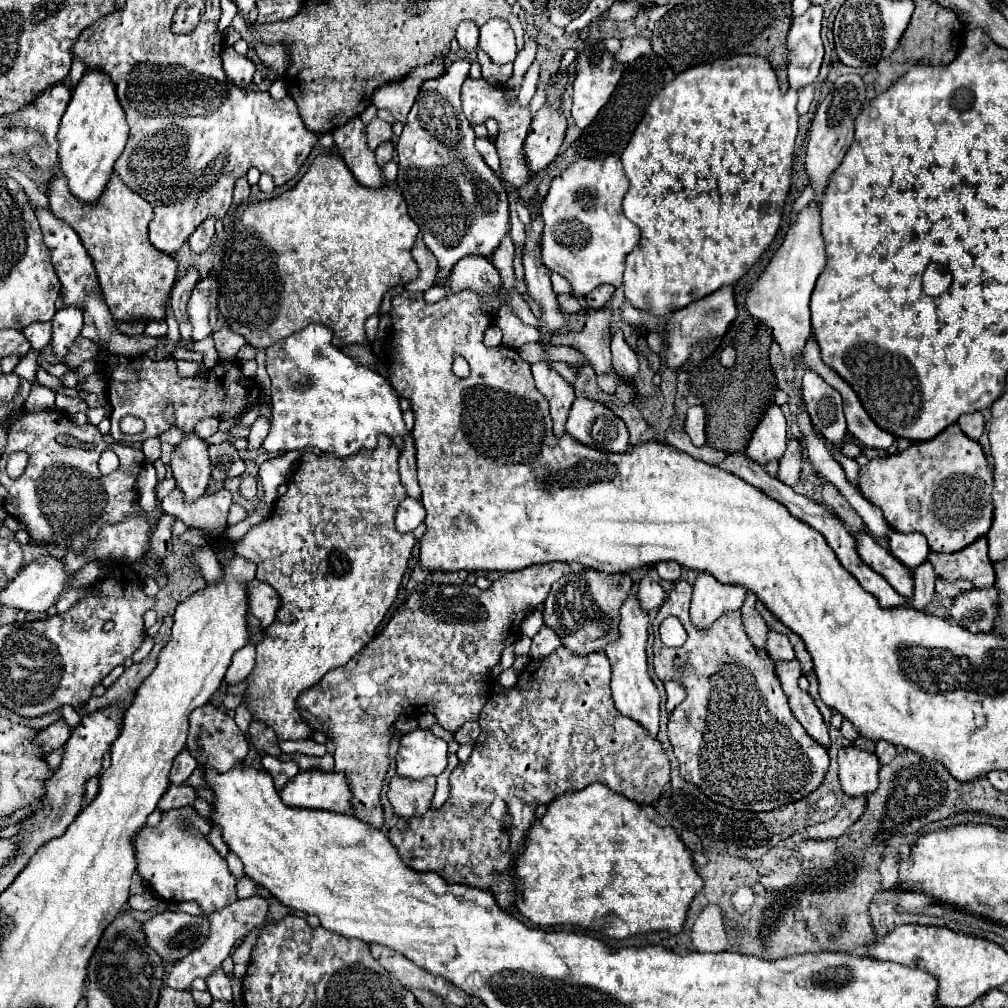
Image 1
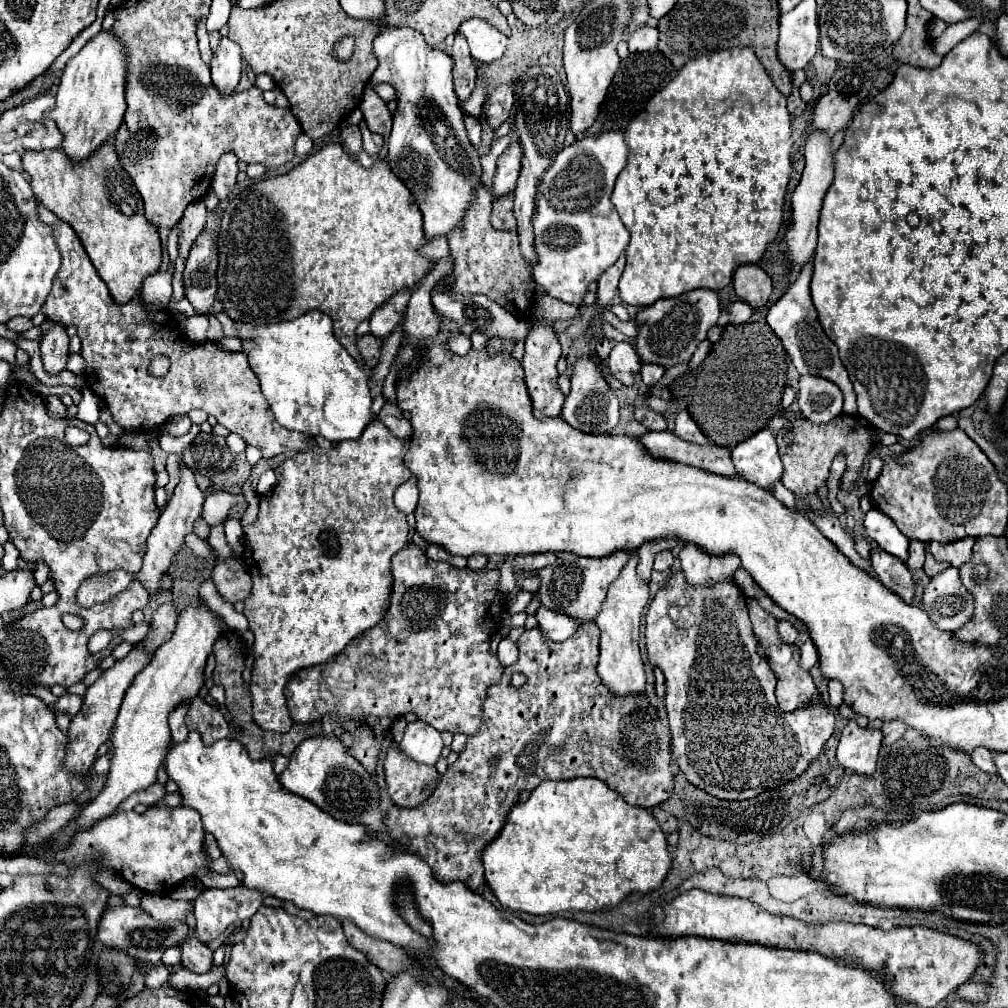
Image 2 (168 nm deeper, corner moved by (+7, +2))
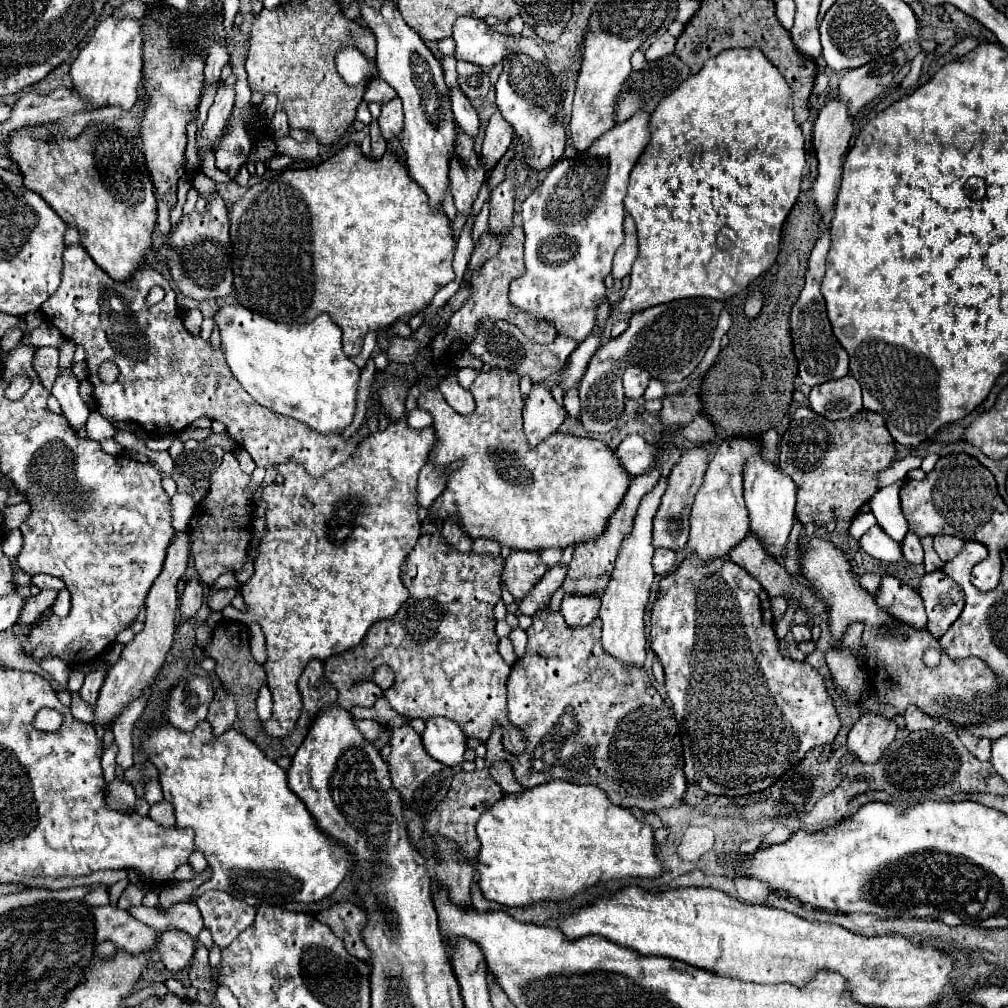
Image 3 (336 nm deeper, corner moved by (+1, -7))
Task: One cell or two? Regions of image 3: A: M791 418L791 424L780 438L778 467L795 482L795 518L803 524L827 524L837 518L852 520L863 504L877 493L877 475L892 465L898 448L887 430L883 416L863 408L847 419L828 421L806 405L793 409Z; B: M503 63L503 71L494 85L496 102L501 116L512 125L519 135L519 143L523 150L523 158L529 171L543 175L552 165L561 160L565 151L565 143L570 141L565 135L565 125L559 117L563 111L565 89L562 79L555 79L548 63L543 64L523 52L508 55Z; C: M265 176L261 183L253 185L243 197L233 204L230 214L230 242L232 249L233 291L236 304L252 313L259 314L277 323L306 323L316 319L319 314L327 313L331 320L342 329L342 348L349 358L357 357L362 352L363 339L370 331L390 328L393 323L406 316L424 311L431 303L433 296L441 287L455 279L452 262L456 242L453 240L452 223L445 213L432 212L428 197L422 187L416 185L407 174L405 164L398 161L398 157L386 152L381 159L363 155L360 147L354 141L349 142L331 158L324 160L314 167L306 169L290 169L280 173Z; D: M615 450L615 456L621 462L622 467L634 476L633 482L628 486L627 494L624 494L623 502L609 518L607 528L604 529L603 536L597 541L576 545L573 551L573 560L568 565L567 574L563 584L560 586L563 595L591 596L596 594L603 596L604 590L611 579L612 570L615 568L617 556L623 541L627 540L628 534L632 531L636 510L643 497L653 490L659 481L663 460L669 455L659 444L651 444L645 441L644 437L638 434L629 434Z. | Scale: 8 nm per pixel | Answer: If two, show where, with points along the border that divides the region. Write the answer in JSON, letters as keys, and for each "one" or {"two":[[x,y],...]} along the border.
{"A":"one","B":"one","C":"one","D":{"two":[[661,447],[659,450],[660,458],[655,464],[646,472],[634,476]]}}

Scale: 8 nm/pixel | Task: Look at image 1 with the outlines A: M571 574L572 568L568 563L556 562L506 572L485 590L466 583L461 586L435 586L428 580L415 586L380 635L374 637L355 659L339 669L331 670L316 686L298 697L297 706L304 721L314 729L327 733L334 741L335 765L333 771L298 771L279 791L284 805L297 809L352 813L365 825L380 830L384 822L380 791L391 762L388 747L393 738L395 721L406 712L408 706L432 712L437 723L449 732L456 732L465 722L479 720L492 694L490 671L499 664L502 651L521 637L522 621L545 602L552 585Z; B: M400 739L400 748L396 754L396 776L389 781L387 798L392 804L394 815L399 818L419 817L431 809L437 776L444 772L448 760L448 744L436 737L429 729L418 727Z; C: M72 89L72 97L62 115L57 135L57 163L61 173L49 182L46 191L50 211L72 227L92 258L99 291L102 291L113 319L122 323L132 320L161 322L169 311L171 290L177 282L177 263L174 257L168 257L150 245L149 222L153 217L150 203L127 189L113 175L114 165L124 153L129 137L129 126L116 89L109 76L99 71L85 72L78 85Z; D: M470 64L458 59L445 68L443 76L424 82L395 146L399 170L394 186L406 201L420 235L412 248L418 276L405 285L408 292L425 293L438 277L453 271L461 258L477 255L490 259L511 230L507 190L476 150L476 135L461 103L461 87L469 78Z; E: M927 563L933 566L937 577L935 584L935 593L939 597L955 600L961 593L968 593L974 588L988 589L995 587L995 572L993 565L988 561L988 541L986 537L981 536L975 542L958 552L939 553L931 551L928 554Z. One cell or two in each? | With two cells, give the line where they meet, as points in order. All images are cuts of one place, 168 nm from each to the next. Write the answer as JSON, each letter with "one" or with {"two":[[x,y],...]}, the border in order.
{"A":{"two":[[332,771],[339,772],[346,779],[347,787],[351,793],[351,812]]},"B":{"two":[[396,776],[407,777],[410,780],[421,780],[426,776],[436,777]]},"C":{"two":[[60,174],[69,191],[85,204],[94,204],[100,198],[113,175]]},"D":{"two":[[420,235],[425,246],[435,258],[438,266],[438,276]]},"E":{"two":[[937,578],[939,577],[947,581],[966,579],[974,587]]}}

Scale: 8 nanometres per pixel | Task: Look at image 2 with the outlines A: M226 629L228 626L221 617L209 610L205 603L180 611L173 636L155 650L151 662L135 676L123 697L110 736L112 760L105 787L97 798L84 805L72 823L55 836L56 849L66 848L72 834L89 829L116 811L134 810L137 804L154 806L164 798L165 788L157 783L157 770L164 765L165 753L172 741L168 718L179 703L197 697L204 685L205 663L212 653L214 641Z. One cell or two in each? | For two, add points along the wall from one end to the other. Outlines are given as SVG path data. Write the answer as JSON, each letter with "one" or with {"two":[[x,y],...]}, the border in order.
{"A":{"two":[[156,781],[131,793],[116,807],[117,810]]}}

